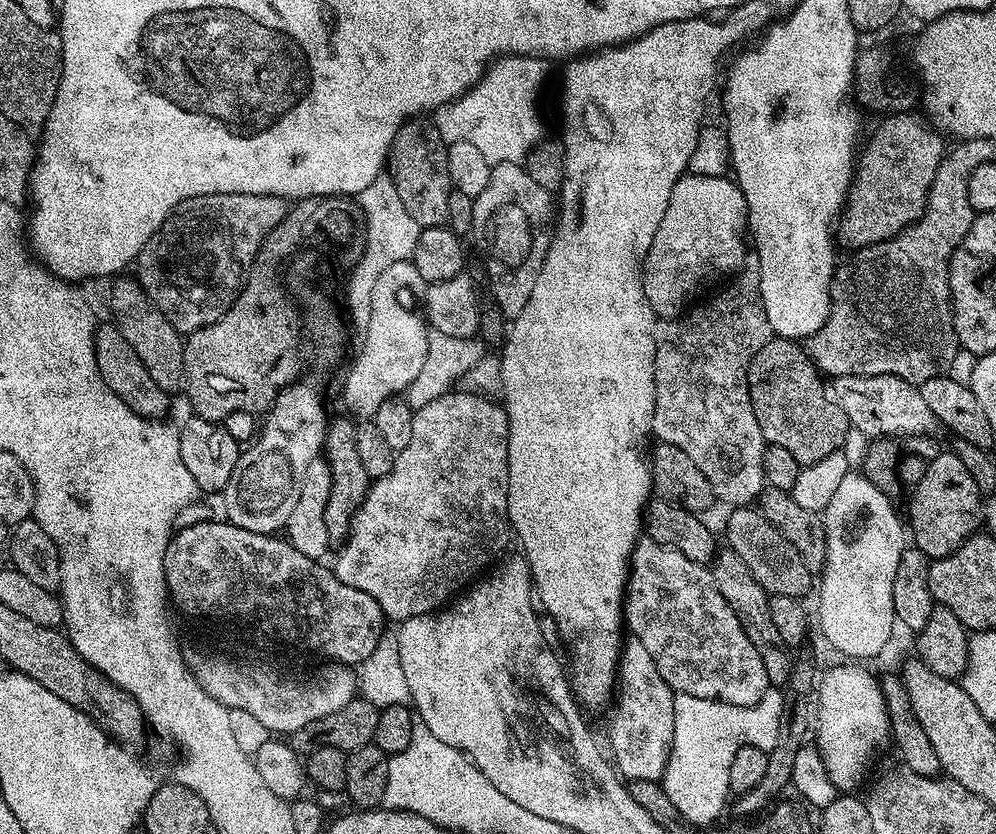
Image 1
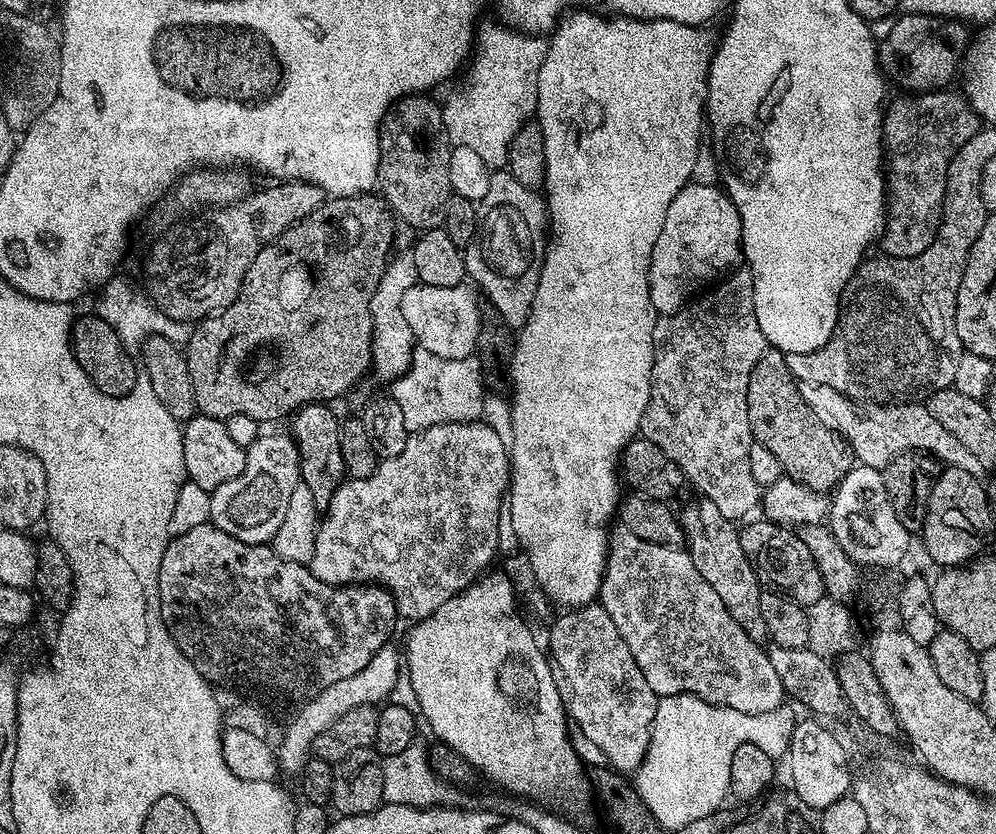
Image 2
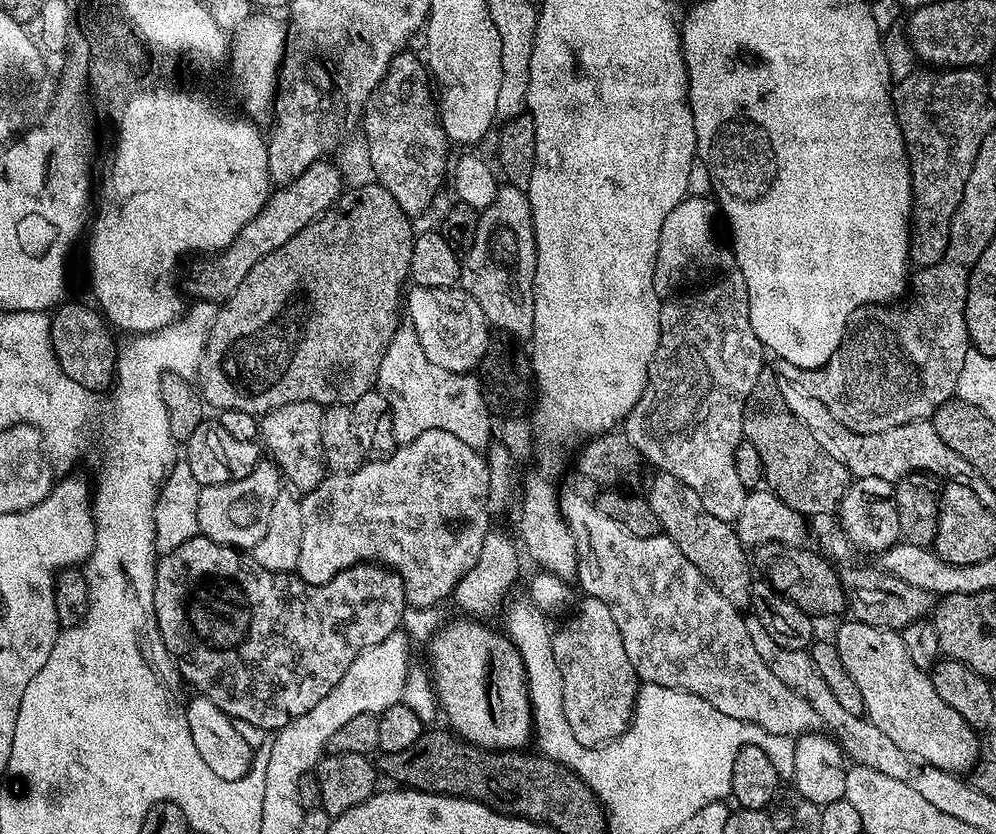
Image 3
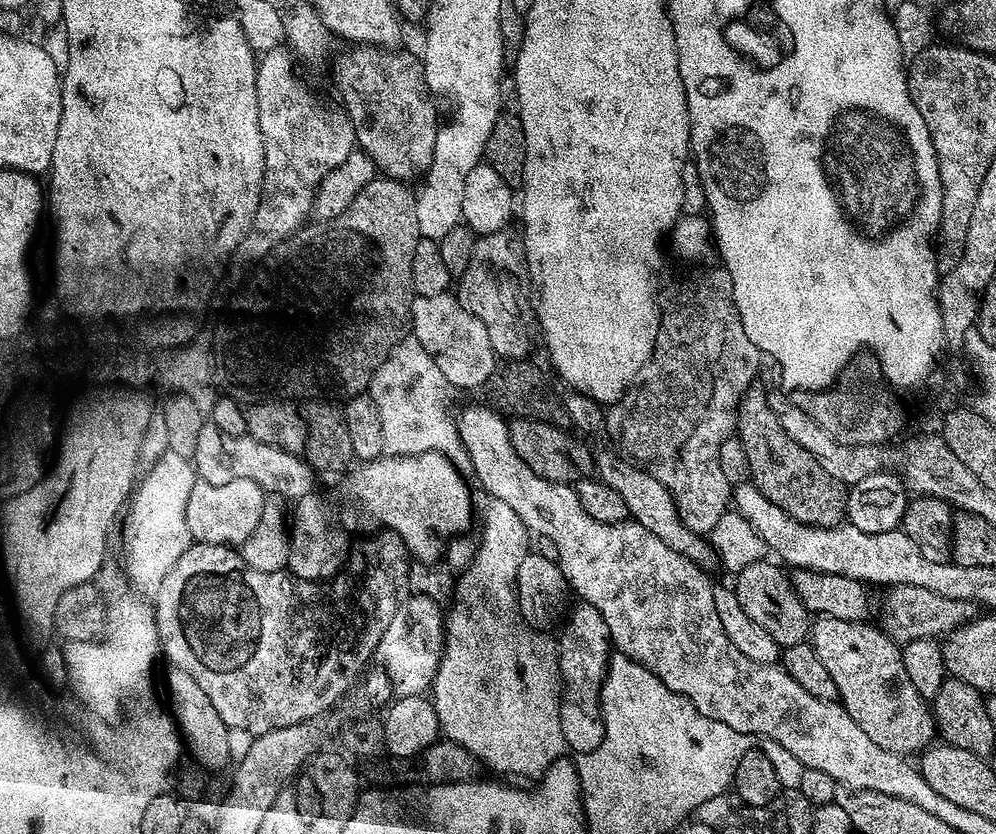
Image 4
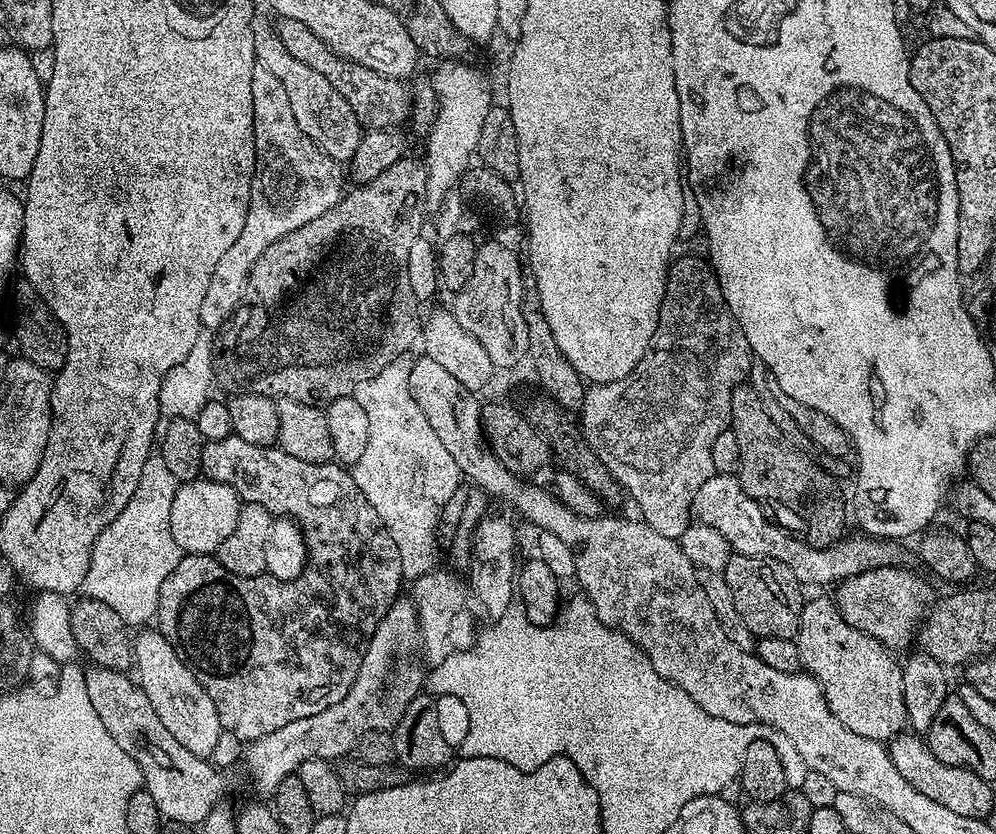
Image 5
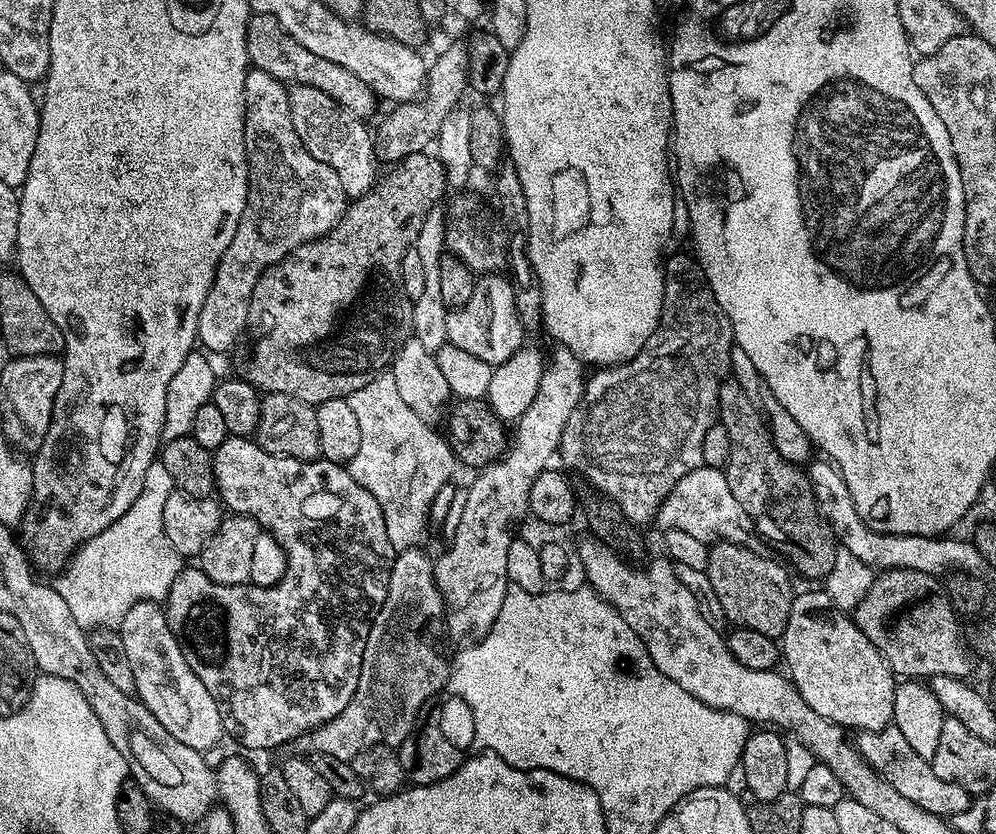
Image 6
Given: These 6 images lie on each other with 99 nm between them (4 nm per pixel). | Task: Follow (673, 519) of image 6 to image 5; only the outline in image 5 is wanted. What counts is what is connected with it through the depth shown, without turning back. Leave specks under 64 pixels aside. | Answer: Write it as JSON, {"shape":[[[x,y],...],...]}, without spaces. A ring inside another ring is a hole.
{"shape":[[[717,474],[702,482],[692,499],[691,511],[699,523],[718,530],[718,534],[726,538],[729,549],[735,555],[774,558],[774,562],[782,562],[782,566],[789,568],[794,578],[804,586],[832,583],[835,585],[850,576],[869,572],[871,568],[891,568],[901,563],[901,545],[897,541],[867,534],[855,534],[856,536],[852,537],[849,535],[837,540],[829,548],[815,548],[780,527],[763,504],[759,504],[757,500],[750,498],[750,494],[746,494],[746,490],[742,490],[735,475]]]}

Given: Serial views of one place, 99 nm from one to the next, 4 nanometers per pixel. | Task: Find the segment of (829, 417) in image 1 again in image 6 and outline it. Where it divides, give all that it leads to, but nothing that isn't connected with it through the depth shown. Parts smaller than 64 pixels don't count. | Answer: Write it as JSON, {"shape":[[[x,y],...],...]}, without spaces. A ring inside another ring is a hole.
{"shape":[[[729,378],[720,384],[716,415],[718,423],[726,428],[726,437],[729,439],[729,460],[722,471],[726,482],[730,482],[730,491],[734,498],[738,498],[738,506],[742,506],[742,510],[746,510],[746,514],[752,517],[755,531],[759,535],[761,532],[770,543],[776,544],[777,550],[781,552],[779,555],[786,556],[789,560],[787,563],[794,570],[796,568],[806,578],[824,580],[832,571],[836,560],[838,541],[827,520],[821,516],[820,509],[816,506],[816,498],[801,469],[799,472],[796,469],[799,467],[784,458],[772,443],[772,433],[757,401],[748,397],[747,390],[735,378]]]}

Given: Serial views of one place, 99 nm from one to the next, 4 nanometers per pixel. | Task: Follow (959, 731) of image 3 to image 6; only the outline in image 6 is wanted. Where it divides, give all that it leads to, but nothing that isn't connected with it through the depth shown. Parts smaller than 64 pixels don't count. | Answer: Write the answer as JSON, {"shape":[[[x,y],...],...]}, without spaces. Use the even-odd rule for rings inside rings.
{"shape":[[[824,590],[793,595],[790,618],[782,637],[782,664],[788,667],[787,675],[810,710],[830,723],[838,724],[845,730],[856,728],[857,733],[880,732],[892,724],[897,677],[870,638],[862,634],[853,617],[837,608]]]}

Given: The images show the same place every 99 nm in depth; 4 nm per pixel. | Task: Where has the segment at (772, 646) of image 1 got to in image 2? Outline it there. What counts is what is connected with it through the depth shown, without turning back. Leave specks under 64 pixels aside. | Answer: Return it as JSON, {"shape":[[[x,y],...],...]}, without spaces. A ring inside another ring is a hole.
{"shape":[[[695,498],[684,509],[679,509],[680,525],[684,527],[686,551],[691,556],[694,566],[698,566],[698,574],[714,586],[714,594],[722,598],[726,610],[730,610],[730,618],[746,630],[751,640],[760,642],[767,637],[766,621],[762,618],[760,593],[762,581],[756,575],[750,558],[746,558],[746,550],[742,550],[740,533],[733,521],[726,519],[722,510],[714,506],[714,502],[703,498]]]}

